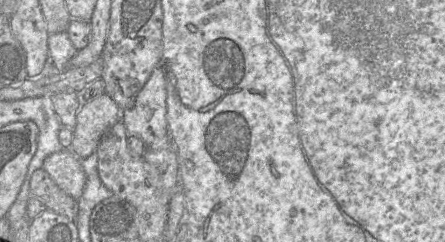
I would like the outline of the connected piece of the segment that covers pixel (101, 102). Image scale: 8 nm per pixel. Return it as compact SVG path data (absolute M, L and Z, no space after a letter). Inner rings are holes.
M105 93L82 104L77 112L76 125L72 130L70 150L81 160L87 158L96 152L103 135L121 120L121 117L122 110Z

